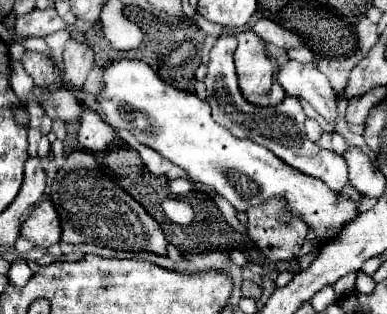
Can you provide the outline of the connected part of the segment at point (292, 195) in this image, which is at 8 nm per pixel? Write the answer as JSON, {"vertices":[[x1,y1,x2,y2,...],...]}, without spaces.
{"vertices":[[123,58,103,66,103,86,99,94,95,94,95,100,111,126,129,130,141,144,181,166,193,182,217,190,237,212,247,212,249,208,259,206,261,200,283,200,285,212,303,220,315,232,315,254,319,254,323,246,347,226,347,222,353,222,359,216,359,206,351,196,335,194,335,190,329,190,323,180,293,170,281,158,271,154,271,150,251,140,235,138,213,120,211,108,205,100,199,100,197,94,165,84,151,66,141,60]]}

